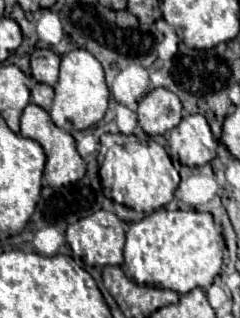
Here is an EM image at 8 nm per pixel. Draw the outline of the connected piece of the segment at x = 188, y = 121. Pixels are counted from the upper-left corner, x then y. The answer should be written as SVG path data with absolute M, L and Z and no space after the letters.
M194 114L184 116L182 122L166 134L166 138L168 138L168 146L170 146L172 154L176 154L180 164L184 164L184 166L204 166L216 156L218 140L212 136L212 130L204 116L194 116Z

